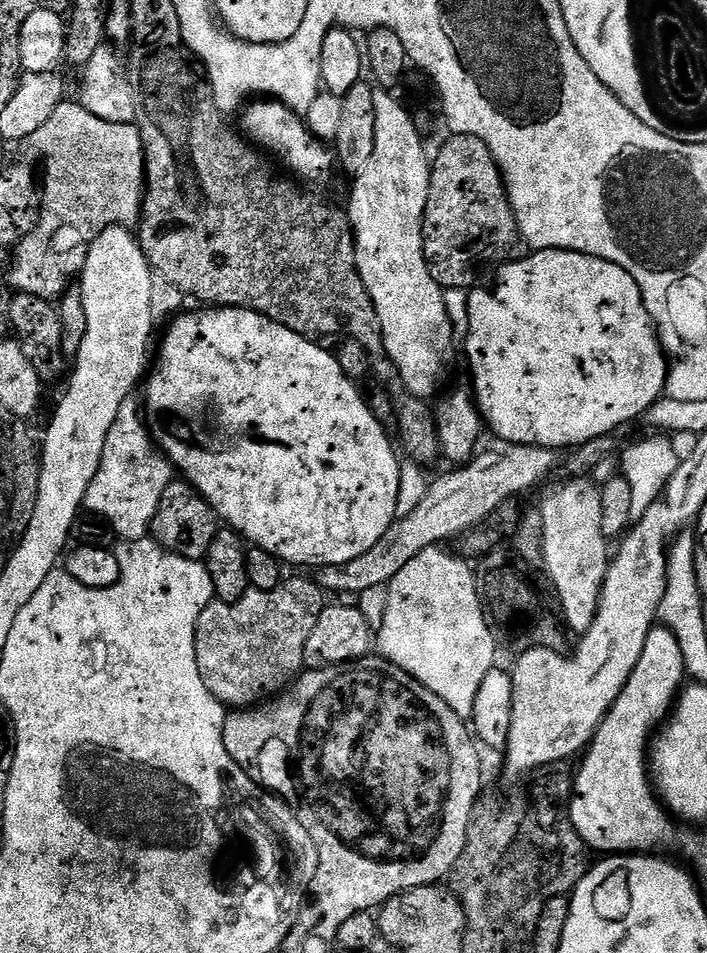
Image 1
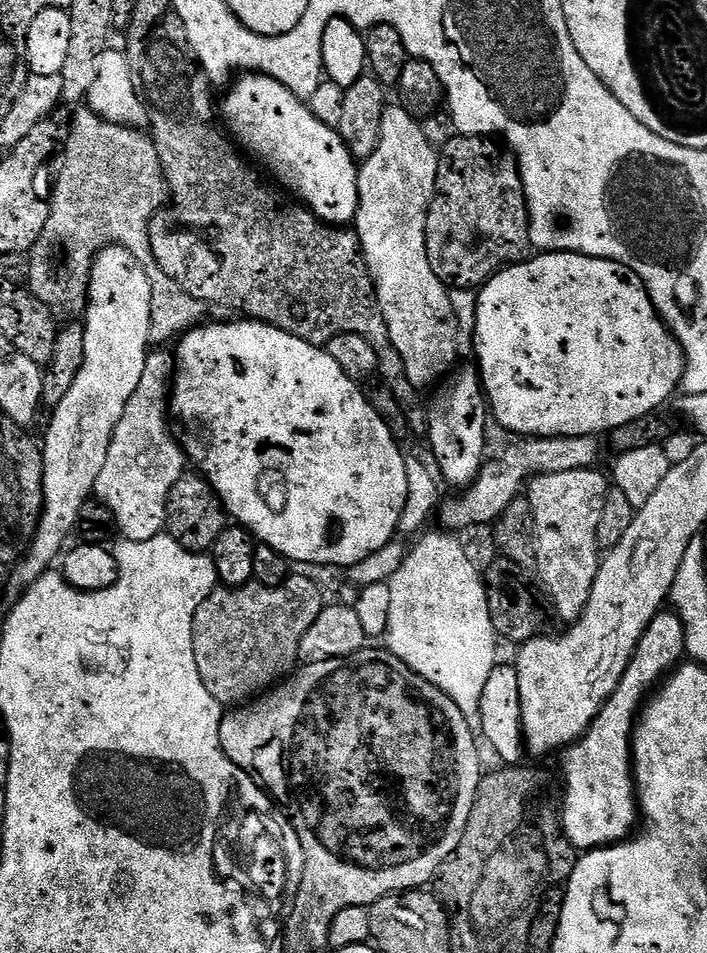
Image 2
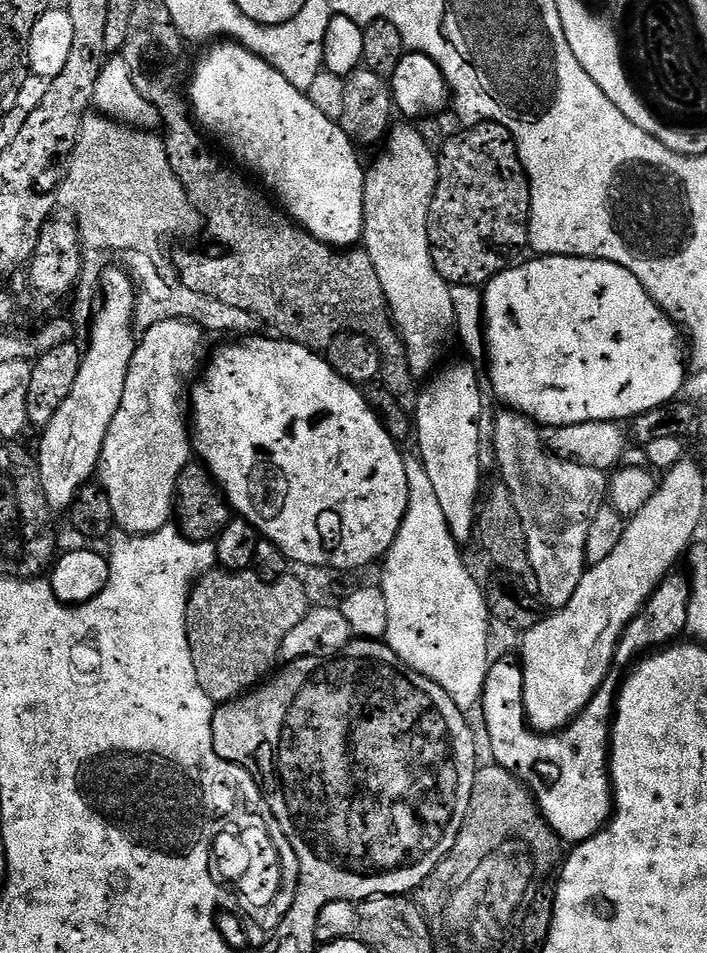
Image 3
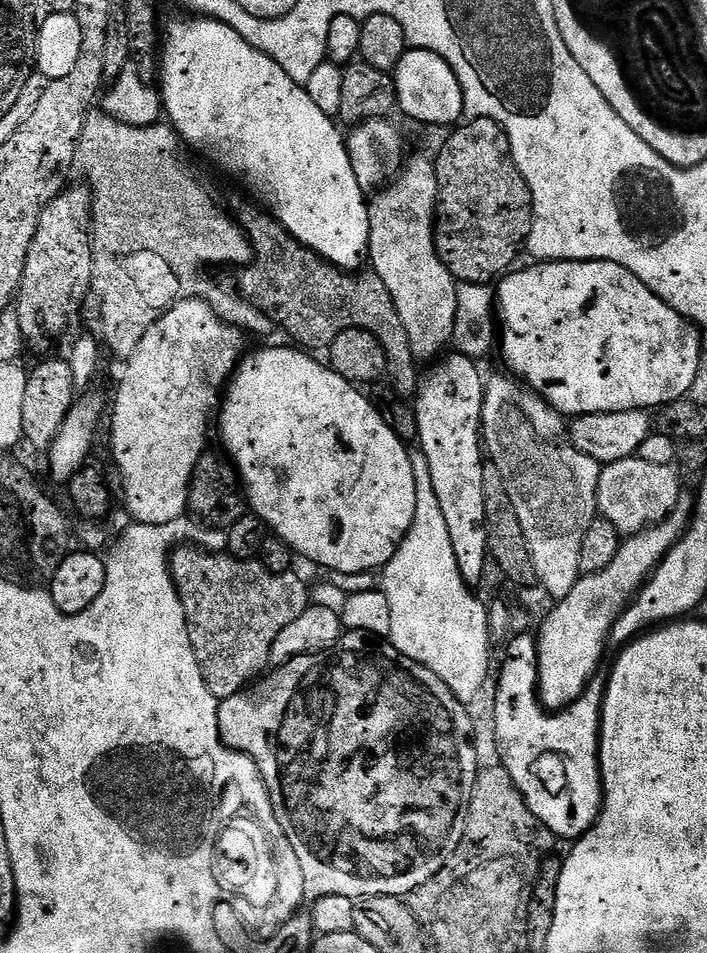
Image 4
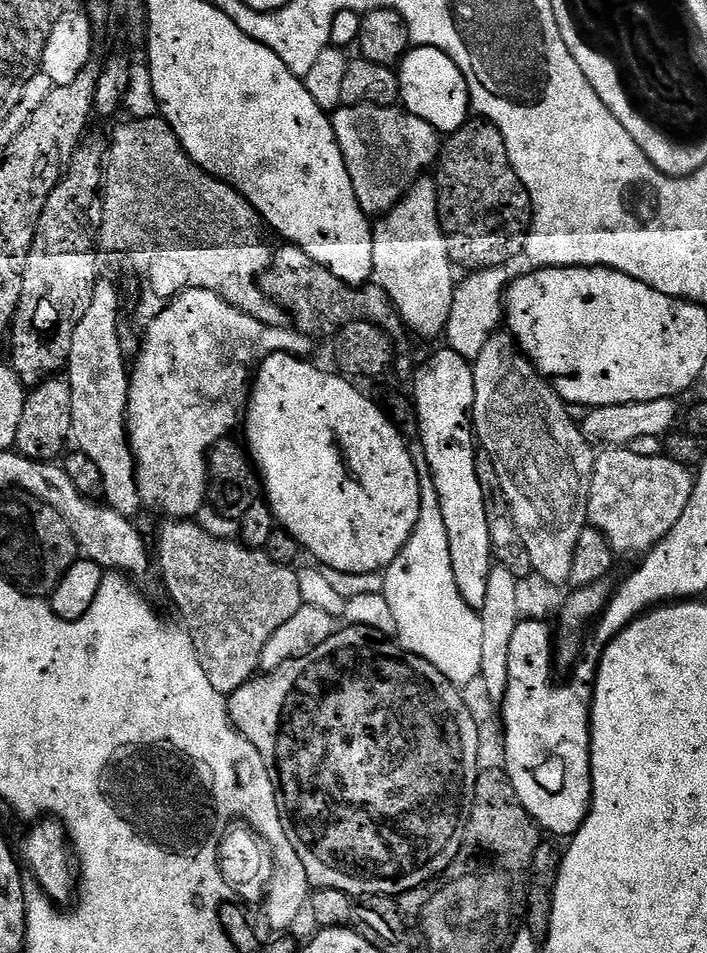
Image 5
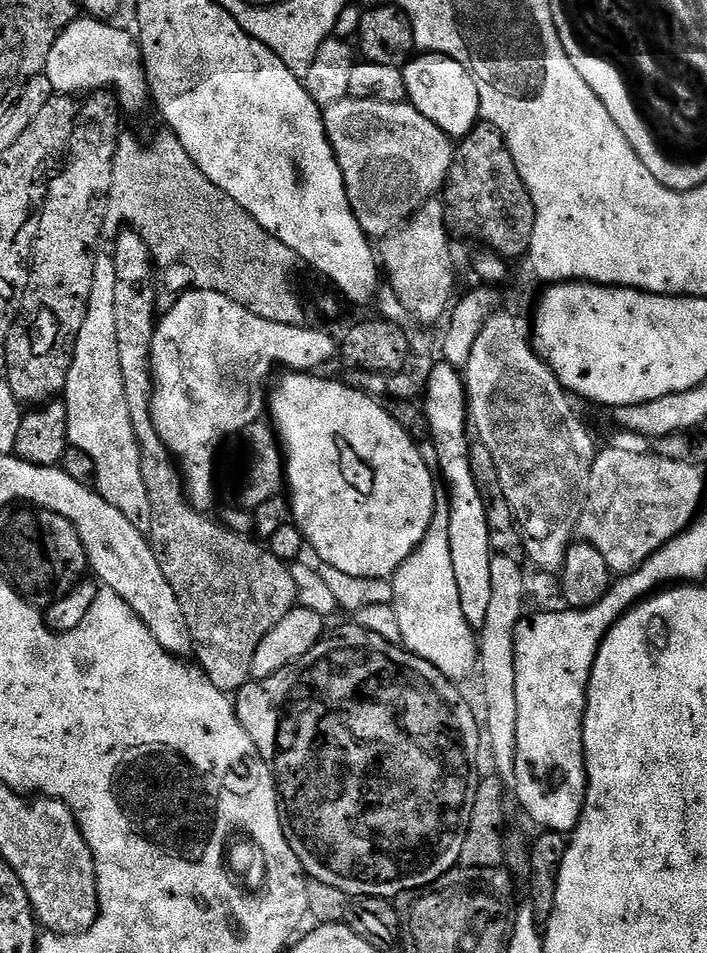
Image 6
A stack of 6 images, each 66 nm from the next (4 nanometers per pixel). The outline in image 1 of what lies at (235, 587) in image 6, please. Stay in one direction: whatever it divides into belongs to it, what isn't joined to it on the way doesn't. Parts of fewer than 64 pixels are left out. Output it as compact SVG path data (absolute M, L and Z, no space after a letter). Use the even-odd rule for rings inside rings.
M288 578L269 592L249 587L248 593L233 604L213 599L206 610L202 610L196 627L198 674L202 674L206 690L210 690L213 698L232 710L247 710L279 696L305 671L306 642L314 626L318 626L318 618L326 607L324 596L325 589L315 579Z

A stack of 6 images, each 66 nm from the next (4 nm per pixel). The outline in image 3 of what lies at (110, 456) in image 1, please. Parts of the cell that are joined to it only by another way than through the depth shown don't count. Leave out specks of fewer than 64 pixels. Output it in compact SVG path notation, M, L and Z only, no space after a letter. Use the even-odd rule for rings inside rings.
M191 319L160 321L149 328L145 336L139 337L126 378L124 397L106 434L98 469L98 482L110 498L110 506L114 506L117 525L134 536L145 536L167 528L173 519L180 475L194 460L194 437L190 431L190 408L186 403L184 379L197 375L196 359L204 352L206 338L203 328Z

